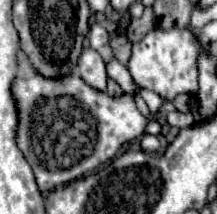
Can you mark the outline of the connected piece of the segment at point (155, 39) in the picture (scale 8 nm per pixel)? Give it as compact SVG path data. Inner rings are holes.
M152 28L138 44L132 46L132 56L130 56L130 74L134 82L140 88L154 90L160 98L174 98L182 92L188 94L198 94L198 54L200 54L200 44L194 38L194 32L190 28L186 30L160 30Z

